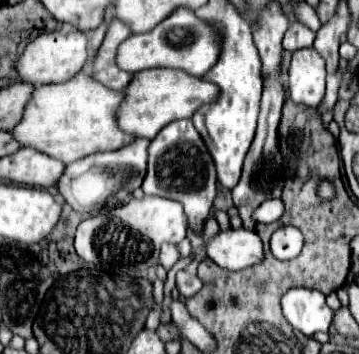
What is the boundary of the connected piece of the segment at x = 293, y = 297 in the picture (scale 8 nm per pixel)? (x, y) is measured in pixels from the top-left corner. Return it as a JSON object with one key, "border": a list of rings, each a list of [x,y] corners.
{"border":[[[294,287],[284,293],[282,313],[296,331],[308,337],[318,331],[328,331],[334,317],[334,311],[326,305],[326,295],[308,287]]]}

